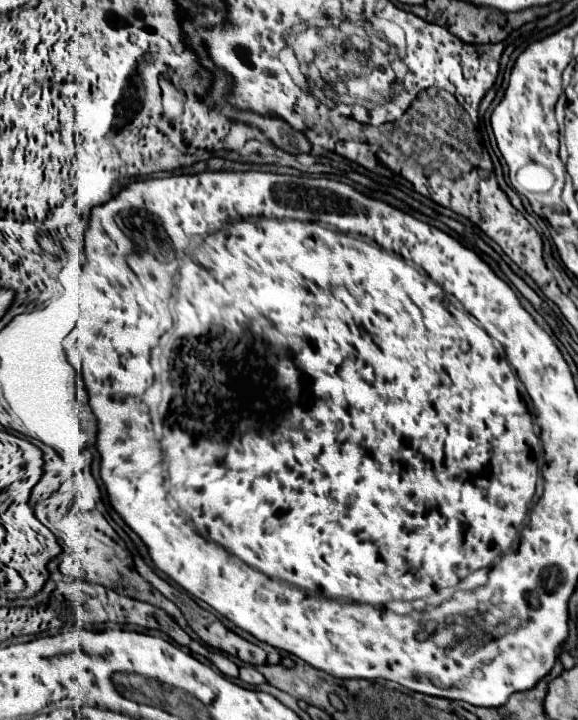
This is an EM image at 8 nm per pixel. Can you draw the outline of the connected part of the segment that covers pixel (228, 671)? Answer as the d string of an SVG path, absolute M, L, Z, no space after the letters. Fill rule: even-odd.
M215 652L215 654L207 654L211 660L213 660L213 664L225 674L225 676L231 676L231 678L237 678L239 676L239 668L237 668L237 664L233 662L233 660L229 660L227 656L223 656L223 654L219 654L219 652Z

